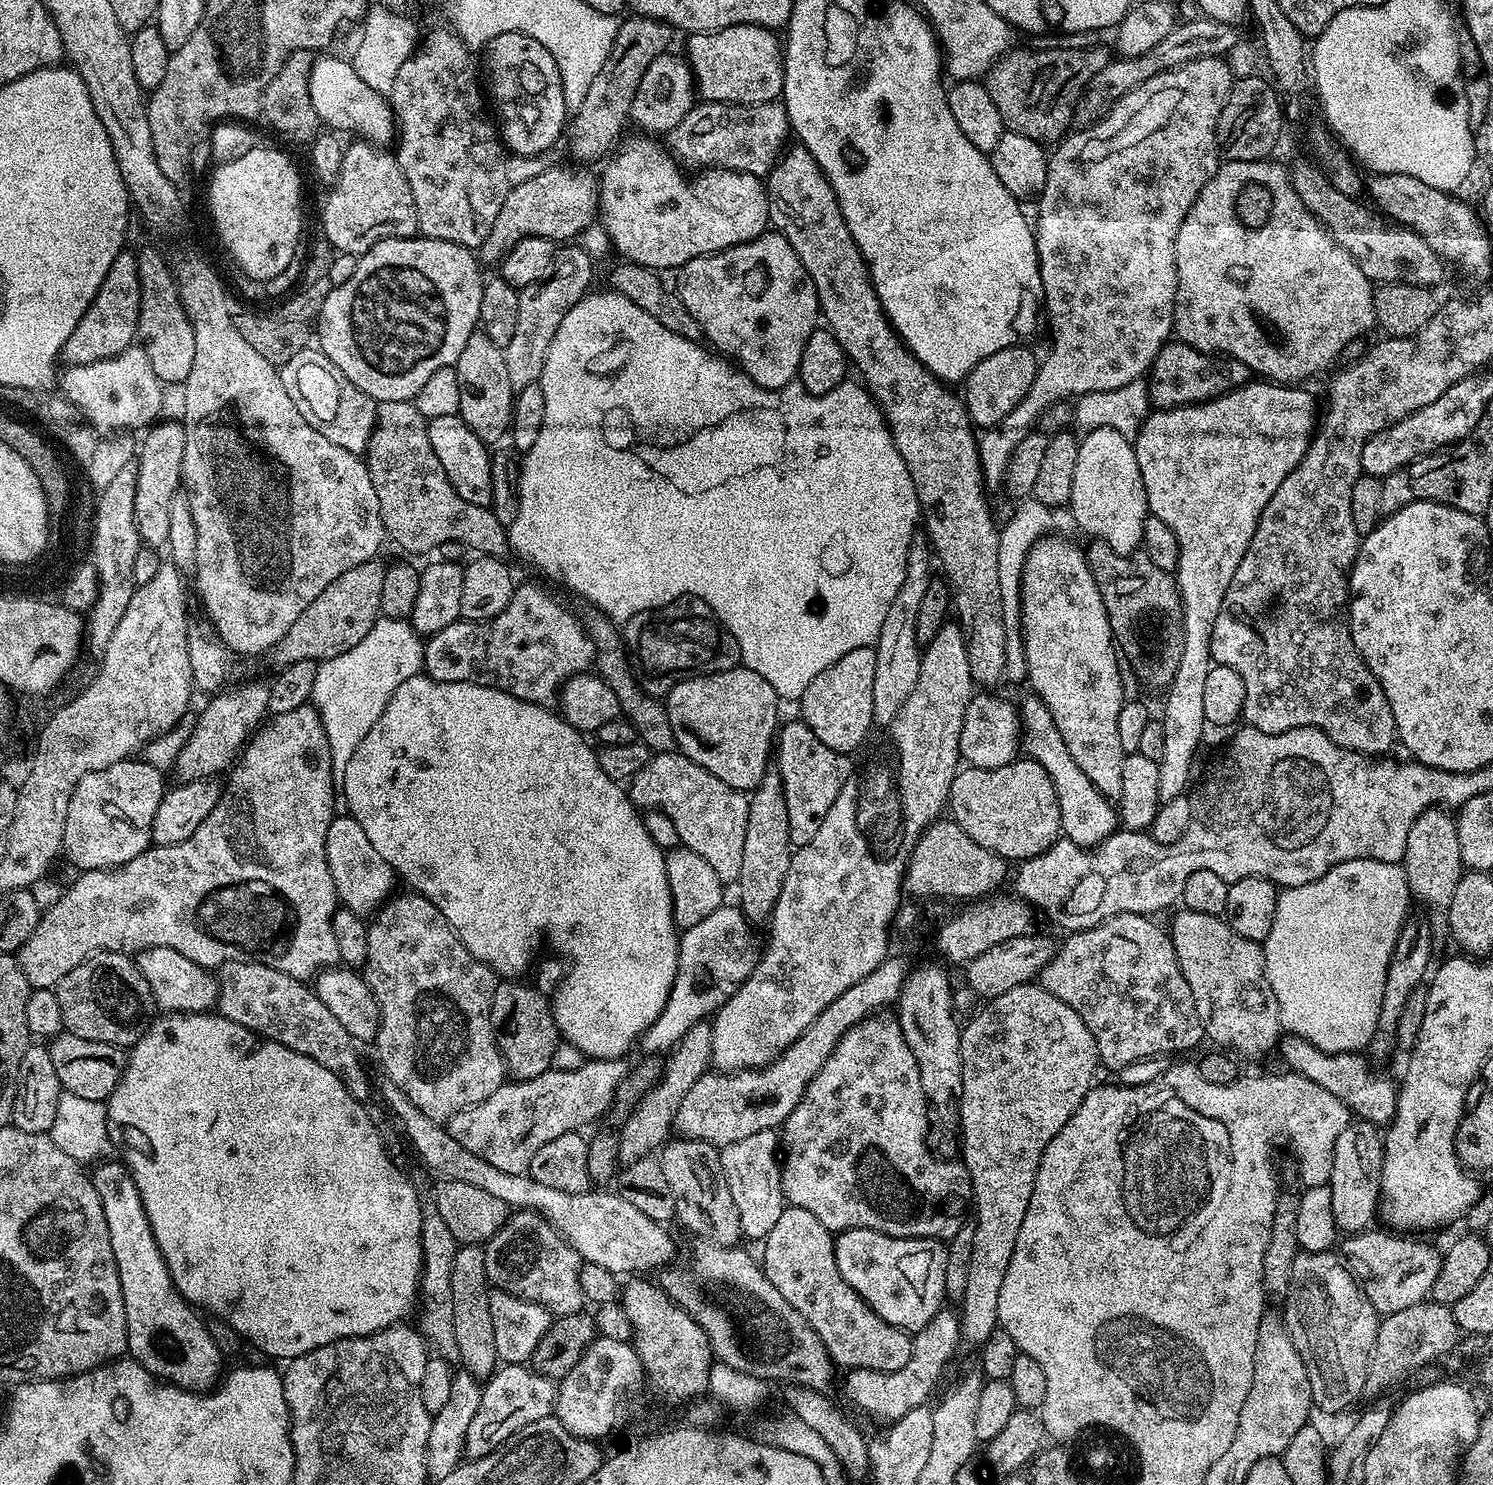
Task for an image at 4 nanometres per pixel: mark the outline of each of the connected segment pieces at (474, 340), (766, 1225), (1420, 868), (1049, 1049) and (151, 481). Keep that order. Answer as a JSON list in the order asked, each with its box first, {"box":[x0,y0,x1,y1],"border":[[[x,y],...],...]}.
[{"box":[454,330,515,446],"border":[[[477,330],[466,342],[465,349],[454,365],[458,374],[458,386],[461,391],[457,415],[470,426],[484,444],[496,446],[500,438],[511,429],[512,408],[515,392],[507,376],[506,360],[503,349],[494,345],[482,330]]]},{"box":[719,1129,786,1242],"border":[[[777,1129],[758,1130],[758,1134],[749,1134],[747,1138],[741,1138],[739,1142],[730,1142],[726,1147],[719,1149],[722,1174],[726,1178],[726,1186],[730,1186],[730,1198],[734,1198],[734,1207],[738,1210],[738,1222],[740,1231],[756,1242],[763,1241],[770,1234],[774,1222],[783,1214],[786,1201],[780,1182],[781,1161],[778,1159],[778,1132]]]},{"box":[1402,807,1465,938],"border":[[[1443,807],[1431,808],[1422,813],[1414,822],[1414,826],[1410,826],[1410,834],[1406,834],[1406,850],[1402,863],[1411,899],[1428,907],[1426,919],[1432,926],[1433,937],[1440,938],[1440,935],[1448,932],[1448,911],[1450,901],[1454,898],[1454,886],[1458,886],[1465,871],[1462,854],[1458,850],[1458,826],[1455,815]]]},{"box":[958,983,1098,1348],"border":[[[1039,983],[1014,986],[1014,990],[1006,990],[1006,994],[995,996],[993,1000],[987,1001],[983,1006],[985,1008],[968,1025],[966,1023],[963,1025],[960,1033],[962,1086],[960,1087],[959,1139],[962,1141],[962,1148],[964,1144],[962,1163],[972,1183],[971,1203],[974,1205],[974,1216],[976,1212],[976,1217],[974,1217],[976,1229],[974,1230],[974,1251],[970,1254],[970,1275],[966,1277],[966,1290],[963,1300],[958,1304],[958,1315],[960,1318],[960,1339],[966,1346],[968,1344],[973,1348],[979,1348],[985,1344],[989,1340],[990,1334],[997,1331],[998,1293],[1002,1290],[1002,1278],[1006,1278],[1006,1269],[1010,1266],[1010,1258],[1014,1258],[1014,1242],[1018,1242],[1018,1230],[1022,1230],[1022,1218],[1026,1218],[1026,1206],[1030,1206],[1030,1194],[1034,1194],[1034,1178],[1038,1174],[1042,1154],[1048,1143],[1054,1138],[1054,1134],[1058,1134],[1058,1130],[1062,1130],[1062,1126],[1066,1126],[1066,1122],[1070,1122],[1070,1118],[1078,1110],[1082,1098],[1094,1086],[1095,1080],[1092,1079],[1096,1076],[1096,1068],[1098,1069],[1096,1043],[1086,1022],[1082,1022],[1082,1018],[1078,1018],[1078,1014],[1074,1014],[1074,1010],[1070,1010],[1070,1006],[1066,1006],[1066,1002],[1054,998],[1054,994],[1041,988]]]},{"box":[134,419,184,546],"border":[[[179,419],[153,423],[143,433],[144,441],[135,453],[136,489],[134,490],[134,522],[141,541],[148,546],[167,545],[170,534],[171,500],[181,485],[180,467],[184,453],[184,426]]]}]

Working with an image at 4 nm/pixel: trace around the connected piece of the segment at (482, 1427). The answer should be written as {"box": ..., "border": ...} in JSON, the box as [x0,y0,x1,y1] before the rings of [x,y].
{"box":[465,1364,558,1460],"border":[[[504,1364],[497,1367],[483,1383],[482,1390],[482,1402],[470,1422],[465,1444],[467,1457],[472,1460],[480,1460],[500,1448],[523,1426],[551,1415],[555,1411],[558,1388],[555,1381],[533,1371],[527,1365]]]}

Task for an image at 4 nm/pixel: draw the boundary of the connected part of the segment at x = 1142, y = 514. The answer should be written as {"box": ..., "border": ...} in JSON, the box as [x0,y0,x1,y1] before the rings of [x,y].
{"box":[1070,428,1150,555],"border":[[[1100,428],[1092,431],[1085,431],[1080,440],[1080,449],[1078,450],[1078,466],[1074,466],[1074,490],[1072,491],[1072,502],[1070,505],[1072,516],[1076,519],[1076,524],[1084,532],[1089,532],[1089,537],[1106,542],[1106,546],[1110,546],[1110,550],[1114,550],[1118,554],[1132,555],[1144,543],[1144,523],[1150,515],[1148,510],[1148,499],[1146,498],[1146,486],[1142,486],[1142,470],[1138,470],[1138,458],[1136,457],[1136,449],[1133,441],[1117,430],[1112,428]]]}

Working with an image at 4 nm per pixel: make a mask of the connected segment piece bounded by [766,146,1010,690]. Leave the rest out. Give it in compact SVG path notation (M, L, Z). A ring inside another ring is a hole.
M789 147L787 151L781 155L780 159L776 161L776 165L772 167L771 172L769 172L766 177L766 187L768 189L768 219L771 227L775 229L775 231L783 234L790 242L794 254L798 254L798 258L802 262L805 272L807 272L808 277L812 279L816 287L816 297L820 303L820 314L823 323L832 331L834 338L838 338L838 342L842 346L844 355L848 357L851 367L855 369L855 371L856 368L860 371L861 378L859 377L859 379L862 381L863 387L870 393L871 399L876 401L879 411L883 415L886 431L892 436L892 447L898 450L900 459L908 471L908 478L914 482L914 486L916 487L916 497L920 503L920 510L922 513L922 528L923 531L924 528L928 531L928 536L926 535L927 543L930 545L935 559L937 556L937 558L940 559L941 566L944 567L945 574L943 573L943 575L946 577L947 583L950 585L950 591L954 597L954 612L955 615L956 612L960 615L960 617L958 617L958 623L961 630L964 631L966 662L970 662L972 683L979 687L981 684L981 686L984 687L981 689L984 690L995 689L992 687L994 687L999 680L1001 682L1005 679L1007 632L1010 628L1009 625L1003 622L1001 591L998 586L998 544L1000 533L998 531L998 524L992 521L992 508L988 505L987 494L989 495L989 493L986 491L984 475L982 474L982 468L980 466L978 436L974 431L972 419L968 416L968 410L963 399L961 399L957 393L955 396L955 394L952 393L955 391L953 391L945 381L938 379L933 372L926 371L922 366L922 362L918 362L918 358L914 358L912 351L900 341L900 336L892 329L891 322L886 318L886 314L878 302L878 294L872 285L872 279L868 273L866 262L862 258L862 254L858 250L858 246L854 242L854 238L850 234L846 222L842 218L842 210L838 206L838 198L834 194L834 190L830 186L826 174L822 174L818 162L814 162L814 158L804 147L795 147L796 148Z

